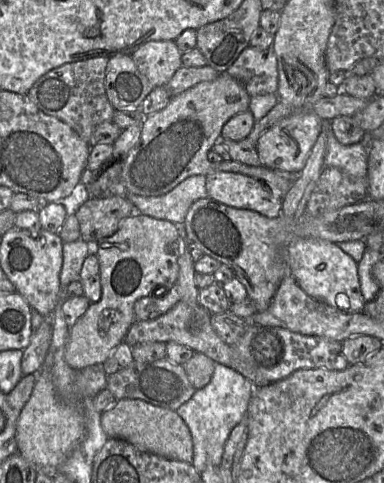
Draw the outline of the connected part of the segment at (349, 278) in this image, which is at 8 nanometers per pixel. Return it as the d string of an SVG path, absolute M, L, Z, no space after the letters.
M296 238L284 251L289 275L307 295L343 312L363 311L366 301L360 289L357 262L337 243L323 239Z

